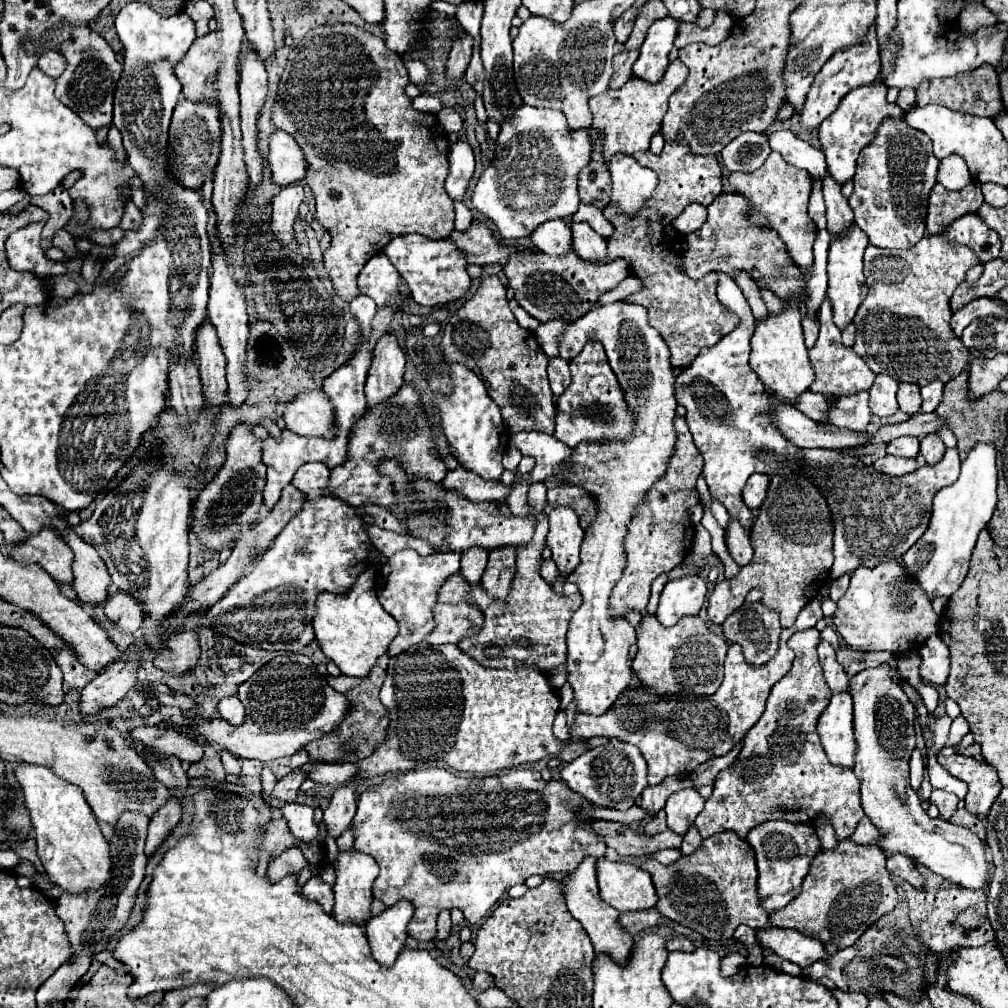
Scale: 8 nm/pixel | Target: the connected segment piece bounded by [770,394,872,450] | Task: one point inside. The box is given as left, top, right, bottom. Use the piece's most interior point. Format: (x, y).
(798, 428)

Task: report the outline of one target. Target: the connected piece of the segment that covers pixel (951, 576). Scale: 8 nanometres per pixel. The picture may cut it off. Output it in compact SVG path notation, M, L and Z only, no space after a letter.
M976 444L976 448L962 462L960 478L952 484L952 488L944 488L934 496L934 512L932 512L928 530L900 560L900 564L906 568L906 574L910 574L910 578L914 578L924 588L930 602L940 596L950 598L952 592L956 592L962 586L968 574L968 562L970 562L970 554L976 544L978 532L986 528L994 508L996 508L996 450L992 444Z

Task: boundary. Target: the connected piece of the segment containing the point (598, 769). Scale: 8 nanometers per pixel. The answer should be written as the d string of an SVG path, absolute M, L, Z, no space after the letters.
M610 740L608 744L592 748L564 766L560 776L572 792L584 796L588 802L604 808L628 810L638 802L642 790L646 788L646 760L632 744Z

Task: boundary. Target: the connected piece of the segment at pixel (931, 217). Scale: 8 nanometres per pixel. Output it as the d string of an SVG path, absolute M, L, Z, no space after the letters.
M970 182L962 190L946 190L942 184L936 184L930 192L930 204L928 204L928 232L936 234L950 222L954 222L958 216L978 212L984 198L980 192L978 182Z

